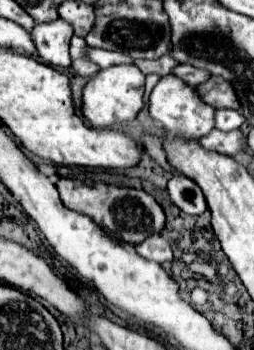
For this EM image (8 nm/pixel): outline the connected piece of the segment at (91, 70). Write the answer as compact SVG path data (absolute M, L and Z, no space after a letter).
M74 61L72 63L72 67L74 67L74 71L80 75L80 77L92 77L100 67L96 65L96 63L92 63L92 61Z

